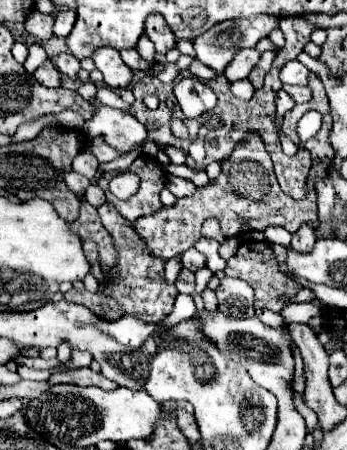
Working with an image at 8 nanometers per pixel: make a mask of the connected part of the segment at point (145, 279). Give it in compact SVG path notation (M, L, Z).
M109 201L103 203L99 207L99 217L101 217L103 227L111 233L113 247L119 255L117 265L107 273L107 283L103 285L103 289L97 289L95 293L89 293L87 289L83 289L83 291L71 289L65 293L65 301L85 305L87 309L91 309L97 317L101 317L105 321L115 321L115 319L121 319L123 315L133 315L145 323L157 323L159 319L163 319L165 315L171 313L173 301L177 297L175 285L169 285L163 279L165 261L159 257L151 257L147 253L145 243L133 231L133 223L123 219L117 213L117 209L113 207L113 203L109 203Z

